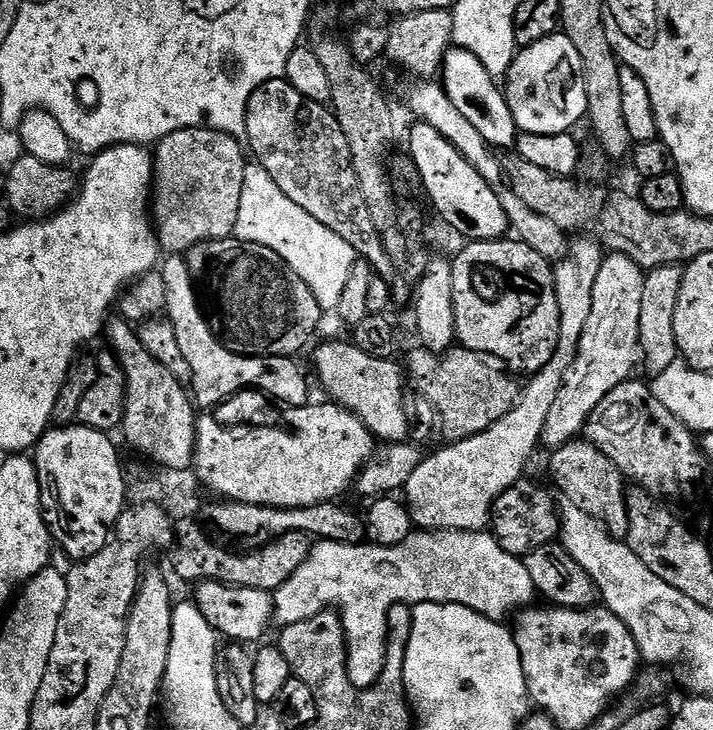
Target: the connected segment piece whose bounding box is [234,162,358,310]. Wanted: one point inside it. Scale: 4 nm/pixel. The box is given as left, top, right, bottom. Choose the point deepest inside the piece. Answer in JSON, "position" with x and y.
{"position":[323,260]}

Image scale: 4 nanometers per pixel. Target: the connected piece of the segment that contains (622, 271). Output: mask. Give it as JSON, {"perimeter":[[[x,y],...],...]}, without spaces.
{"perimeter":[[[617,252],[605,255],[602,270],[598,270],[598,282],[594,282],[594,306],[576,351],[576,361],[570,366],[562,390],[558,390],[558,398],[554,398],[554,407],[546,418],[542,444],[548,450],[561,448],[577,439],[602,398],[633,379],[635,372],[632,371],[642,360],[638,317],[642,311],[645,275],[645,269],[639,268],[630,258]]]}

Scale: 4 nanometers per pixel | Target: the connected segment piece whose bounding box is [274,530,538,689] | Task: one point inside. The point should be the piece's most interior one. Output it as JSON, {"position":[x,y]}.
{"position":[362,582]}

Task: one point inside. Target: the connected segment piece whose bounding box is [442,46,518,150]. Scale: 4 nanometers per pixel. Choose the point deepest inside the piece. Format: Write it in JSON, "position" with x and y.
{"position":[468,82]}

